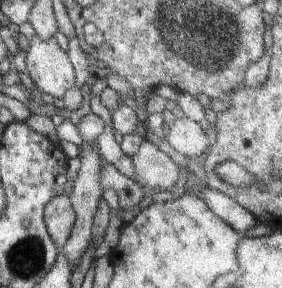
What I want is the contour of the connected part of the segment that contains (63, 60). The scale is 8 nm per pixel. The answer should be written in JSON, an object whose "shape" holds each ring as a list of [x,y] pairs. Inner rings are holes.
{"shape":[[[38,35],[28,38],[30,48],[26,55],[26,64],[29,76],[38,89],[54,98],[63,98],[65,92],[68,92],[75,85],[75,73],[68,54],[56,42],[55,38],[44,41]]]}

